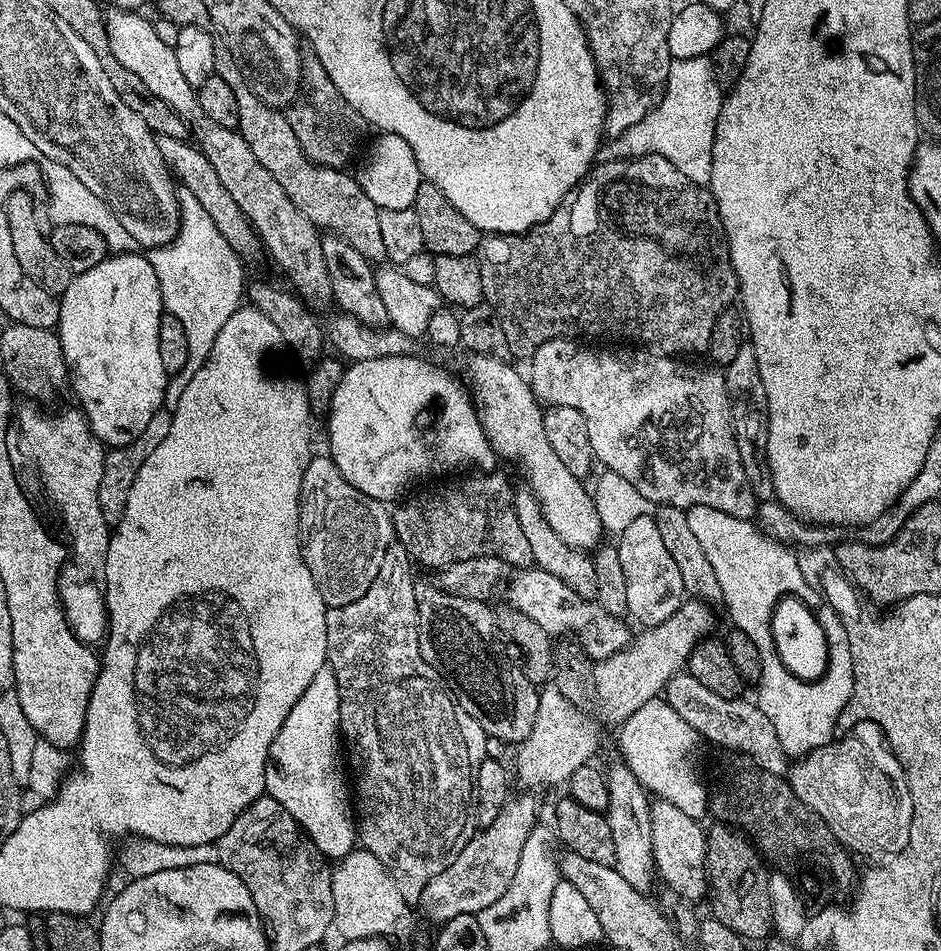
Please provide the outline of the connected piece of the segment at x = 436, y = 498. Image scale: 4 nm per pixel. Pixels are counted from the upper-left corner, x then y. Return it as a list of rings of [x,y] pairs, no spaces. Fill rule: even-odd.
[[[465,475],[468,476],[465,480],[456,480],[453,484],[420,492],[417,496],[409,495],[399,505],[401,508],[392,512],[396,540],[417,565],[425,564],[428,568],[442,570],[454,562],[483,556],[502,558],[502,562],[516,570],[533,563],[530,542],[526,542],[522,526],[518,526],[510,492],[508,496],[503,478],[496,475]]]

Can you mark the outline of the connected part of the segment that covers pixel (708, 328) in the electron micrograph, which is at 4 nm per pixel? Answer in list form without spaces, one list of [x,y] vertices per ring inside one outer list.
[[[643,156],[637,160],[604,160],[597,163],[575,189],[571,199],[556,208],[554,214],[546,218],[546,222],[535,224],[529,232],[511,232],[508,236],[501,232],[481,235],[480,246],[474,255],[482,270],[483,303],[489,304],[498,316],[506,341],[516,358],[532,357],[538,346],[542,346],[542,342],[561,338],[588,338],[584,336],[601,336],[604,339],[601,341],[604,342],[608,342],[611,336],[625,336],[632,343],[629,345],[651,346],[665,354],[704,354],[707,353],[718,314],[725,312],[731,305],[728,303],[735,301],[738,296],[736,271],[728,253],[728,239],[724,236],[724,224],[720,220],[716,199],[705,185],[690,182],[690,178],[686,178],[686,174],[678,170],[678,166],[666,162],[666,158],[661,156]]]

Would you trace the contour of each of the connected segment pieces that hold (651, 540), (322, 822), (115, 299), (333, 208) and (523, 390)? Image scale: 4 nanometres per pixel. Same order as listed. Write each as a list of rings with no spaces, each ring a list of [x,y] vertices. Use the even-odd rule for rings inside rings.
[[[651,515],[635,518],[624,532],[619,533],[618,547],[622,558],[622,574],[626,574],[628,616],[636,619],[644,628],[666,622],[666,618],[680,609],[686,593],[682,586],[682,574],[678,574],[674,558],[670,558],[662,543],[662,534],[658,534],[655,519]]]
[[[332,668],[318,670],[302,698],[294,702],[294,710],[286,714],[286,722],[282,722],[282,730],[278,730],[268,751],[264,786],[267,795],[273,796],[298,821],[302,831],[329,861],[339,862],[357,847],[358,820],[354,815],[350,780],[342,763],[340,695]]]
[[[139,251],[109,254],[98,266],[75,273],[59,301],[58,335],[64,361],[68,363],[70,388],[72,384],[80,399],[79,407],[101,444],[108,448],[126,446],[134,442],[134,438],[146,430],[150,418],[164,408],[170,377],[169,372],[162,370],[162,357],[158,355],[158,322],[165,313],[158,274],[154,274],[147,255]]]
[[[217,38],[214,42],[214,70],[216,75],[222,78],[222,82],[230,82],[230,90],[234,90],[240,119],[238,131],[242,134],[242,138],[246,138],[246,146],[250,146],[250,150],[254,150],[254,158],[258,158],[258,162],[262,162],[262,166],[266,166],[266,170],[274,174],[274,179],[282,186],[282,190],[286,190],[290,202],[294,202],[294,206],[298,206],[298,210],[302,210],[302,214],[306,214],[306,218],[310,218],[310,222],[314,222],[316,228],[350,242],[350,246],[354,246],[354,250],[358,250],[358,254],[362,254],[367,260],[387,261],[386,245],[382,242],[382,229],[378,223],[381,211],[374,206],[374,202],[370,202],[370,198],[366,198],[366,190],[362,190],[359,179],[355,175],[347,176],[347,171],[339,168],[322,168],[304,153],[298,137],[294,135],[294,130],[290,126],[288,116],[281,109],[266,106],[266,102],[262,102],[262,98],[258,98],[258,94],[250,90],[234,54],[226,50],[223,38]]]
[[[469,355],[464,364],[464,376],[470,389],[472,403],[476,405],[476,417],[482,430],[496,451],[497,457],[513,460],[518,467],[524,468],[528,479],[527,487],[536,495],[550,530],[575,548],[592,550],[601,543],[605,528],[599,521],[595,510],[593,493],[584,489],[585,481],[566,470],[562,458],[550,447],[546,439],[544,411],[536,395],[532,393],[531,383],[520,377],[520,372],[509,361],[499,361],[496,357]]]

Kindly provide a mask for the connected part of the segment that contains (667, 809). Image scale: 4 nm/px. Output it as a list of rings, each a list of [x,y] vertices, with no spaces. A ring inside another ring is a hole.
[[[656,798],[651,801],[650,830],[652,831],[652,849],[659,879],[664,879],[678,895],[681,901],[704,900],[708,890],[708,874],[704,871],[706,862],[706,828],[703,823],[690,814],[685,814],[674,806],[674,802]]]

